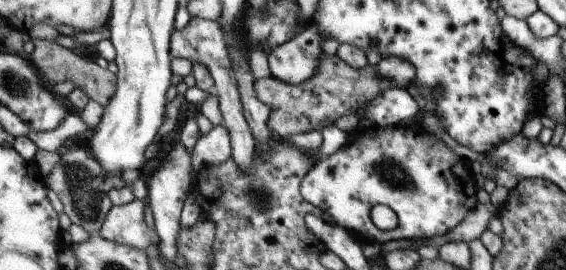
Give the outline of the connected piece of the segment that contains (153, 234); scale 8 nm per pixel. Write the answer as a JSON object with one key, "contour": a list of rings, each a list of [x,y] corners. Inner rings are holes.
{"contour":[[[134,199],[125,205],[114,205],[100,235],[106,240],[138,246],[140,249],[160,244],[158,232],[146,222],[145,200]]]}

